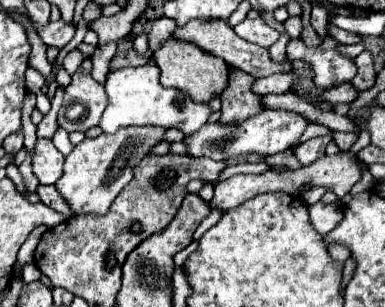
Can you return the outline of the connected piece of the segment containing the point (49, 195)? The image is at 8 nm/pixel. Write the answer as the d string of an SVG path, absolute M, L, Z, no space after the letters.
M39 185L37 193L47 207L59 211L63 217L71 217L71 211L67 211L67 203L63 203L63 197L59 195L59 191L55 191L53 185Z

